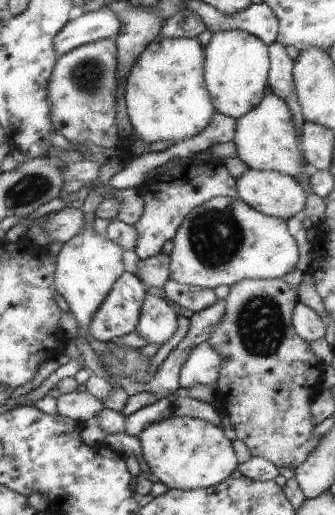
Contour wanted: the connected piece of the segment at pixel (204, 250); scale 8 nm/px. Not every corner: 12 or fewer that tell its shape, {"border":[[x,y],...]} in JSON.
{"border":[[233,197],[192,209],[170,279],[232,287],[299,258],[285,220]]}

